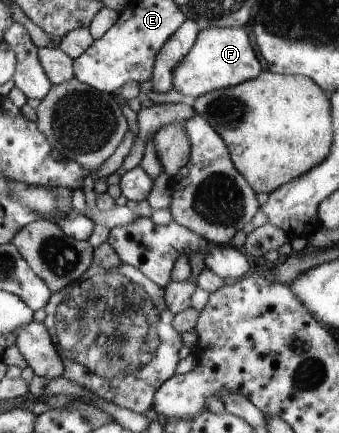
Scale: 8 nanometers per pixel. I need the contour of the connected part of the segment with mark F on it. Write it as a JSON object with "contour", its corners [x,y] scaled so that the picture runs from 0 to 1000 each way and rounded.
{"contour":[[[619,62],[587,74],[566,115],[543,127],[531,148],[507,164],[507,199],[513,208],[549,222],[546,229],[578,231],[605,217],[752,182],[767,169],[776,169],[773,145],[720,62]]]}

